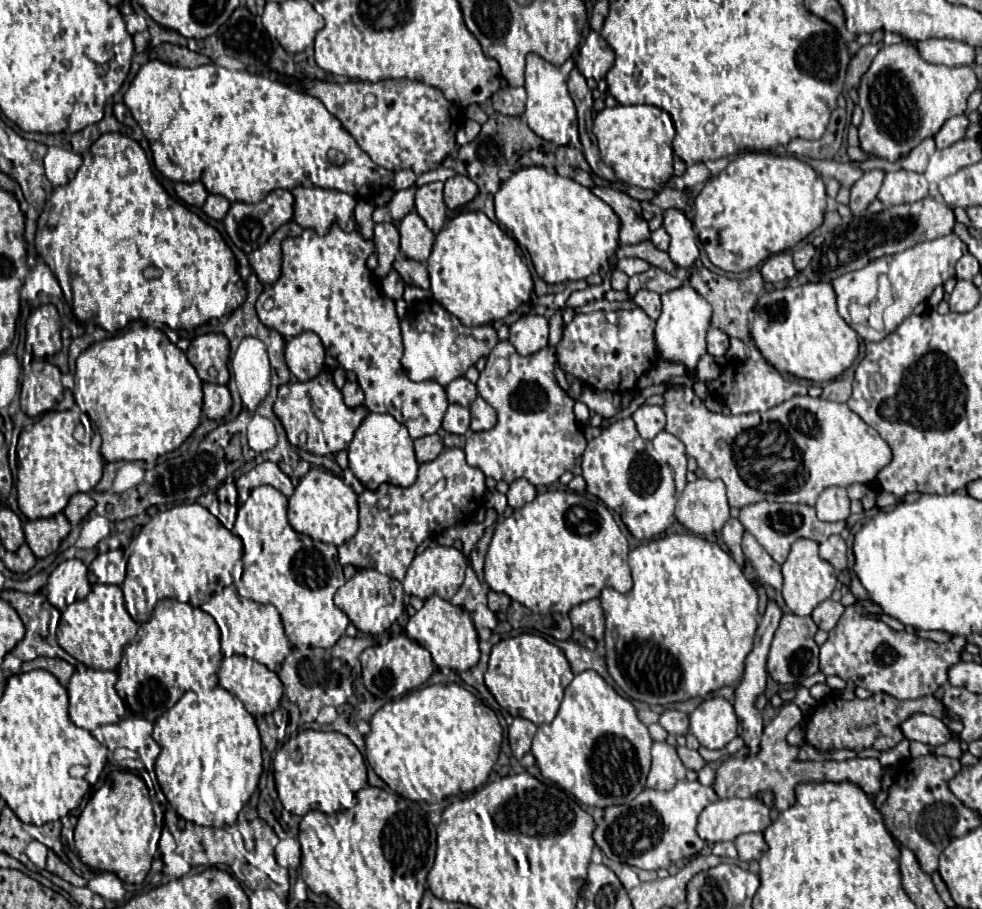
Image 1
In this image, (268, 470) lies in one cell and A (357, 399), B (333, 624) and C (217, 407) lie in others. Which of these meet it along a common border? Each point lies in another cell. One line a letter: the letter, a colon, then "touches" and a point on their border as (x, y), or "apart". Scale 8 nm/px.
A: apart
B: touches (262, 485)
C: apart

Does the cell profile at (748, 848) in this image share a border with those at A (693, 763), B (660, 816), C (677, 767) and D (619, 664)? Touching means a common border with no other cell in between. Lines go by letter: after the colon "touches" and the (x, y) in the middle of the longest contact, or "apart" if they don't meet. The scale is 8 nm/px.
A: apart
B: apart
C: apart
D: apart

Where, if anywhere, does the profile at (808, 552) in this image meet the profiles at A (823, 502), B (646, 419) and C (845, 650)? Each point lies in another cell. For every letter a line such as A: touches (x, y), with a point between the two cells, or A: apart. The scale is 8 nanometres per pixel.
A: apart
B: apart
C: apart

